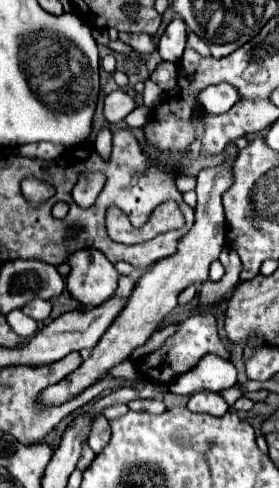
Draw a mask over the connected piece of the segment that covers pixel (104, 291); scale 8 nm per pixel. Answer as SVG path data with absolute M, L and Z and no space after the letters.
M94 248L74 252L68 258L68 264L72 270L66 278L66 286L72 298L76 298L80 304L98 306L114 296L120 274L102 252Z

